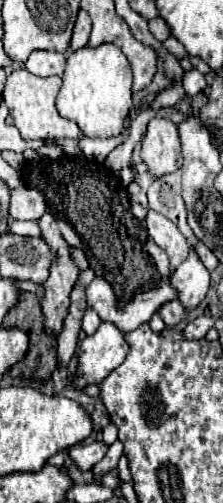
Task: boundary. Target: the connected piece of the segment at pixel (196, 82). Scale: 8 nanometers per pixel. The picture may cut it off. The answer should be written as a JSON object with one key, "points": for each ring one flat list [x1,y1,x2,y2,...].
{"points":[[189,70,189,72,185,72,185,76,183,76,183,90,185,90,187,96,193,98,193,96,201,94,205,88,207,88,205,76,203,76,199,70]]}

